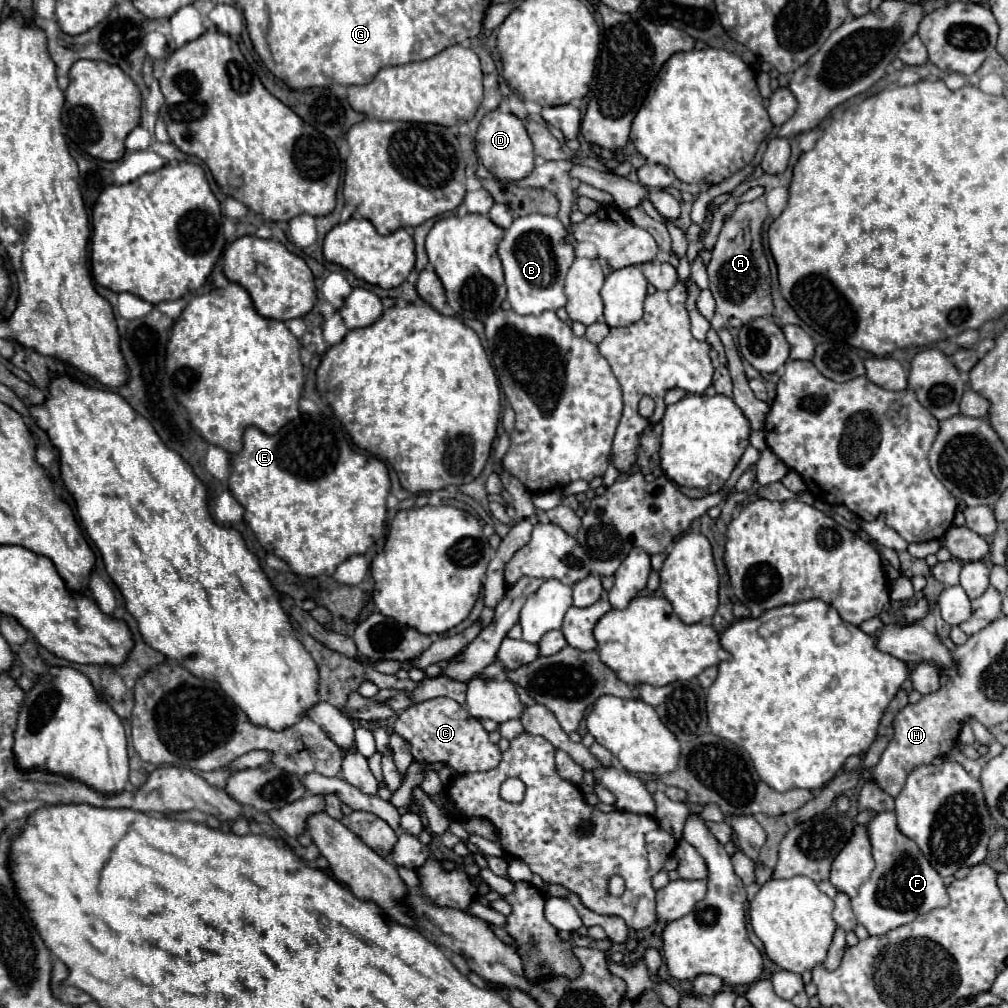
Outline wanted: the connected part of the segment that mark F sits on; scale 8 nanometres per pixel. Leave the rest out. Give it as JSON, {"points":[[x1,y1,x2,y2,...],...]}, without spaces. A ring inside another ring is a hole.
{"points":[[893,810,877,812,867,830,877,866,871,878,859,888,859,894,851,898,851,906,855,910,857,922,863,924,871,936,881,936,889,930,913,922,923,912,949,904,949,894,943,878,923,856,915,840,907,838,897,828,897,814]]}

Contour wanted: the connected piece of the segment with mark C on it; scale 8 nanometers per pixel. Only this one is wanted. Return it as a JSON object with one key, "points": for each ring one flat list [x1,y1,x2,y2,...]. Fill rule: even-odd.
{"points":[[447,696,425,700,409,706,395,722,393,730,411,744,411,754,415,760,427,762,447,762,453,770,479,772,491,770,501,762,501,750,489,740,489,734,477,718,473,718,465,706,457,704]]}

